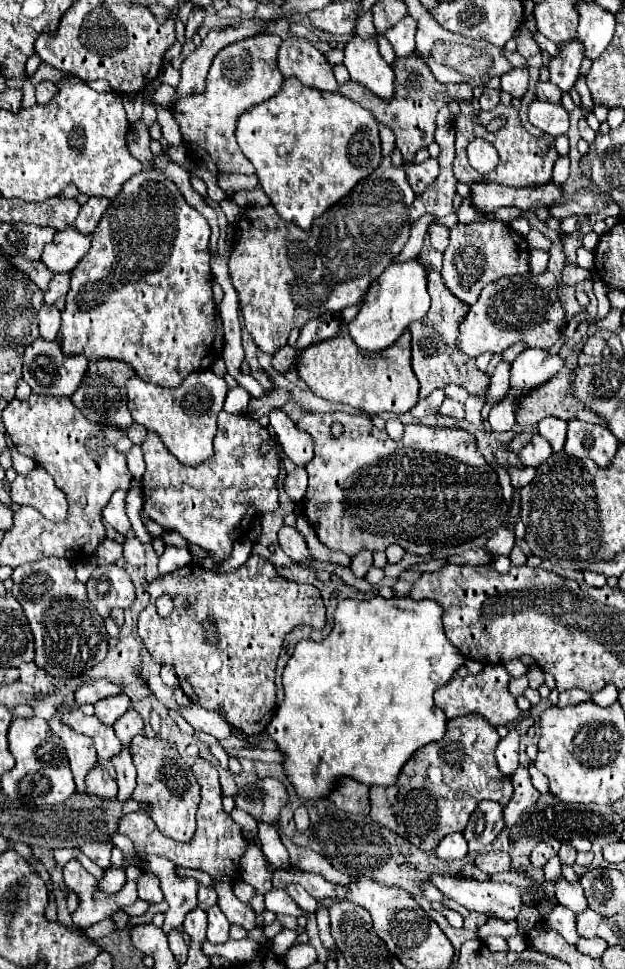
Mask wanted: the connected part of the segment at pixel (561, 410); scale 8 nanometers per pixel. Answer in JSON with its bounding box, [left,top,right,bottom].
[518,367,606,427]

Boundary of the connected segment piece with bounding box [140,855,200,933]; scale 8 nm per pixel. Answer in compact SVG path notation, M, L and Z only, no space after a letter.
M140 855L140 857L148 861L146 869L160 877L164 899L170 905L166 911L164 925L162 925L164 933L182 927L186 913L196 907L196 893L200 889L200 883L192 877L178 875L176 867L164 857L158 857L158 855Z

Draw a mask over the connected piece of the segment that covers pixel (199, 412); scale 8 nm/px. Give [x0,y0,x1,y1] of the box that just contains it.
[126,369,228,467]

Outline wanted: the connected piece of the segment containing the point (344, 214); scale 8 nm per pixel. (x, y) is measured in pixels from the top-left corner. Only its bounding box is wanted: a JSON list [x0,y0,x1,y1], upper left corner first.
[230,157,414,353]

